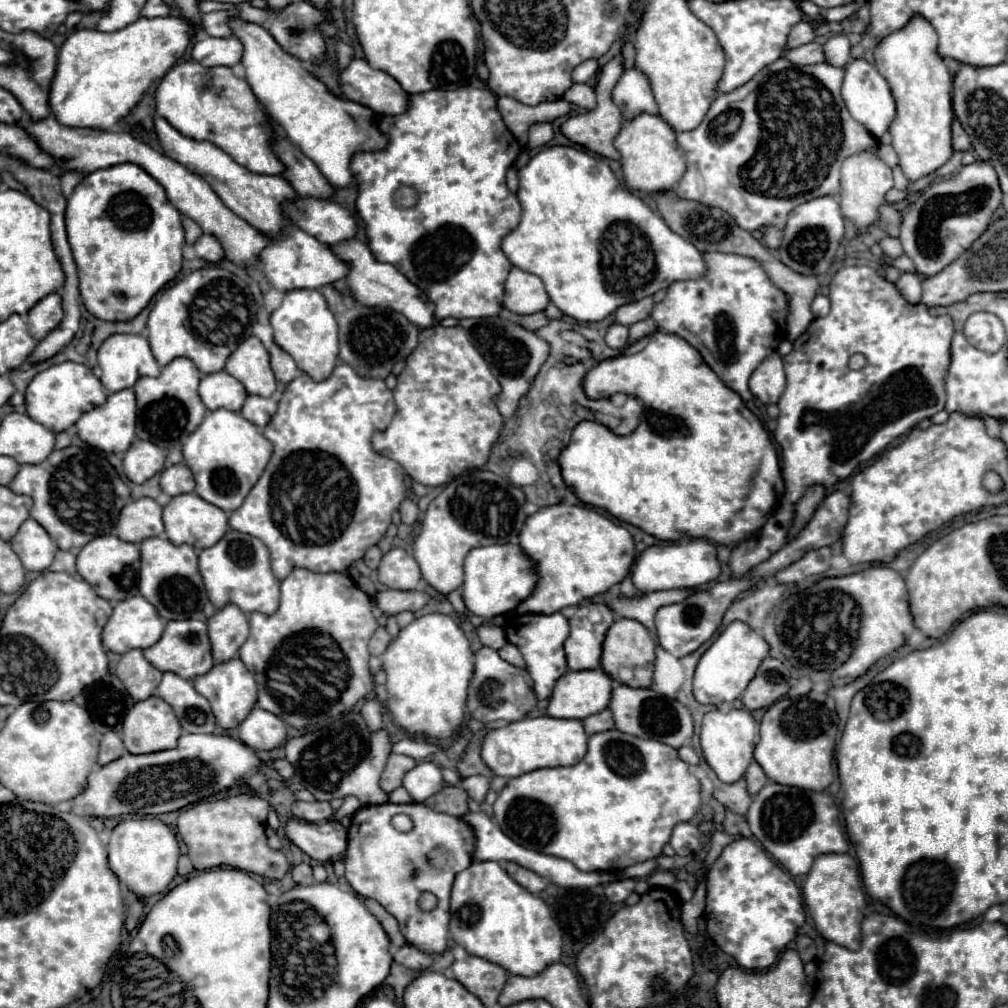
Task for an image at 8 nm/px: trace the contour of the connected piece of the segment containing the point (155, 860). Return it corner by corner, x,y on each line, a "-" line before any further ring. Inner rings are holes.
138,818
122,820
110,836
108,844
108,862
112,872
138,896
152,896
168,888
176,876
180,848
174,832
162,820
156,818

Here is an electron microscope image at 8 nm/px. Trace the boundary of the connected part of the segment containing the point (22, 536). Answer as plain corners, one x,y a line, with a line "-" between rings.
28,518
20,526
18,534
10,540
10,544
18,558
22,560
24,568
36,572
44,572
52,564
54,554
58,550
56,542
34,518

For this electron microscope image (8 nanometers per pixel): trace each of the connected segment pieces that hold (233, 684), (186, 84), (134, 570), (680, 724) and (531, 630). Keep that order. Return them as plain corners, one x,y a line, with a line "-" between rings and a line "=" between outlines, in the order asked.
232,658
228,662
216,662
212,666
210,672
194,678
194,688
204,696
208,698
212,710
214,710
214,716
216,716
216,722
228,730
228,728
236,728
242,718
246,718
246,714
256,706
256,682
254,682
254,674
250,674
250,670
246,670
244,662
240,658
=
194,60
174,64
172,70
168,70
168,74
162,78
162,82
156,88
156,114
166,118
180,134
188,138
214,142
218,148
222,148
226,154
230,154
240,166
248,168
250,172
282,174
284,170
282,162
272,154
274,128
268,122
268,114
262,110
248,82
242,78
236,78
228,66
202,66
200,62
194,62
=
98,536
90,540
76,558
78,574
94,586
94,590
112,602
120,602
138,594
138,578
140,578
140,550
136,544
122,542
118,536
=
620,684
612,690
612,700
610,700
608,708
614,714
616,728
620,732
626,732
626,734
632,734
638,738
654,738
662,744
680,748
690,740
690,736
694,732
690,710
686,706
682,706
682,702
670,700
650,688
630,688
626,684
=
554,612
548,616
544,616
544,614
520,614
520,616
510,618
504,624
504,632
506,632
506,640
510,644
514,644
526,660
526,670
528,670
530,678
534,680
536,698
546,700
552,694
552,688
558,682
558,678
568,672
568,664
566,664
566,656
564,656
564,640
570,634
568,620
564,618
562,612

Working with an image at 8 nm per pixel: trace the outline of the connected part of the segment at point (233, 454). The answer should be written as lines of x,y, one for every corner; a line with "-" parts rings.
214,410
190,434
182,448
182,454
186,466
194,474
196,494
210,504
226,512
232,512
238,506
242,506
246,494
262,476
272,454
272,442
264,438
258,426
246,422
246,418
242,418
240,412

